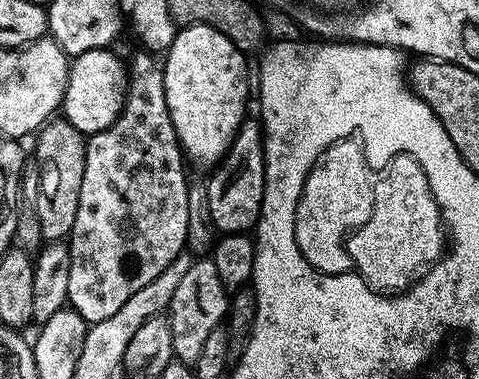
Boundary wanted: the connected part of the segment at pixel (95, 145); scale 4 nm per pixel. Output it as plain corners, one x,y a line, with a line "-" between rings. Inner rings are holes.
139,52
132,58
128,71
128,95
122,112
102,132
91,135
84,147
82,188
78,192
78,216
67,243
70,252
70,288
68,302
91,324
114,316
138,288
146,288
150,280
170,265
185,249
190,221
187,198
190,182
184,179
186,160
166,108
164,71
151,53

